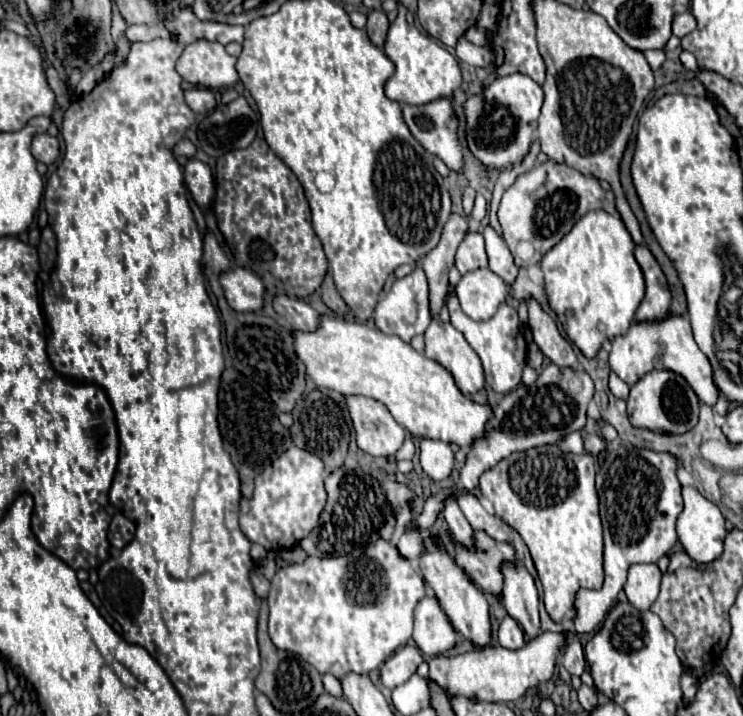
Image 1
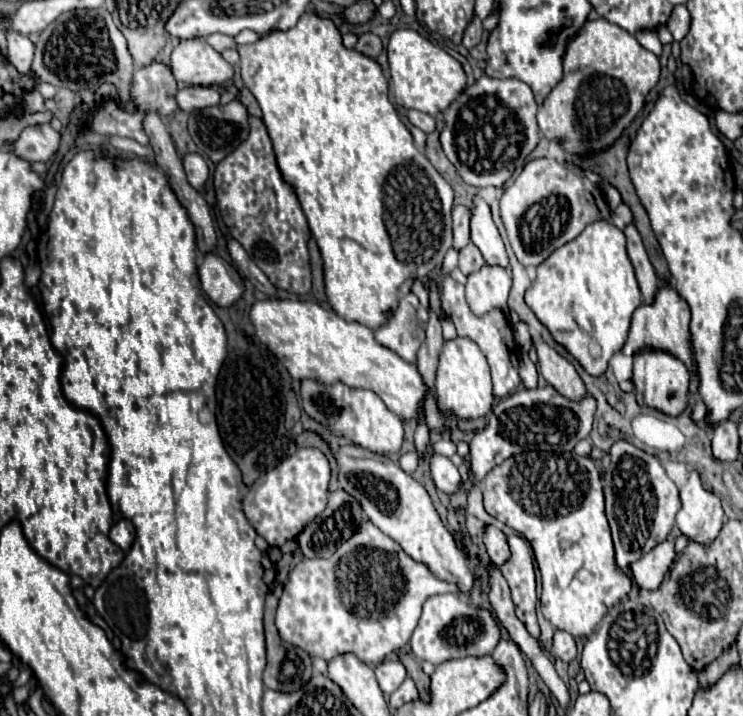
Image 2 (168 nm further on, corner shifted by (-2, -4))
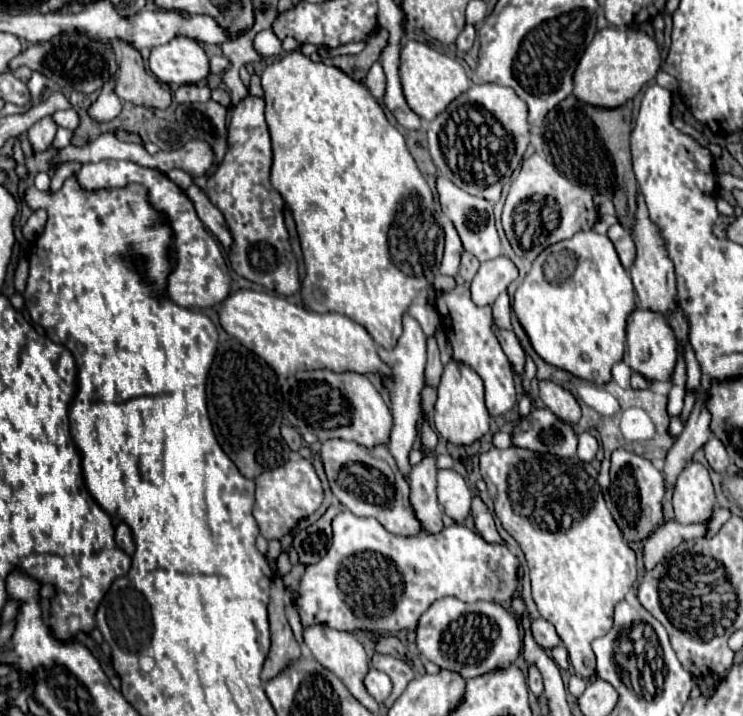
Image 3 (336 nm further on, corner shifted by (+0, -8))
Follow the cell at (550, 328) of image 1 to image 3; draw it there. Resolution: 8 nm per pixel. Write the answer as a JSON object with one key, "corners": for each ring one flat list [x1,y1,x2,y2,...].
{"corners":[[540,380,538,382,540,388,540,398,542,402,562,420,570,422,570,424,578,424,580,420,580,404,578,400,572,396,572,392,568,392,566,388,550,382,550,380]]}

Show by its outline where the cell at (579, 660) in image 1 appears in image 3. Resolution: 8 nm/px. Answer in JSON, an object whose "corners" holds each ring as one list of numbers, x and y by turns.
{"corners":[[544,618,532,620,532,634,536,638,536,642,544,648,544,650,552,650,556,646,560,646,560,636,556,634,554,626,550,622,546,622]]}

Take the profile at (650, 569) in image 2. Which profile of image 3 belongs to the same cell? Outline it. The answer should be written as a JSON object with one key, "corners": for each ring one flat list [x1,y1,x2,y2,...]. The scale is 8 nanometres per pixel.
{"corners":[[676,520,674,522,666,522,644,544,644,568,652,570,656,564,660,564,666,558,668,552,672,552,684,540,702,538,704,534,706,534,706,524,682,526]]}

